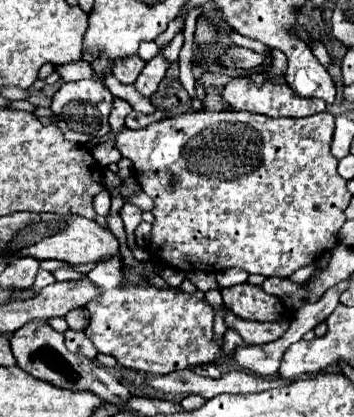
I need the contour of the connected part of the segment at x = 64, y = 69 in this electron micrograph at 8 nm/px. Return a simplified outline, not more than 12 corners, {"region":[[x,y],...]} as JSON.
{"region":[[84,59],[56,67],[64,83],[92,77]]}

